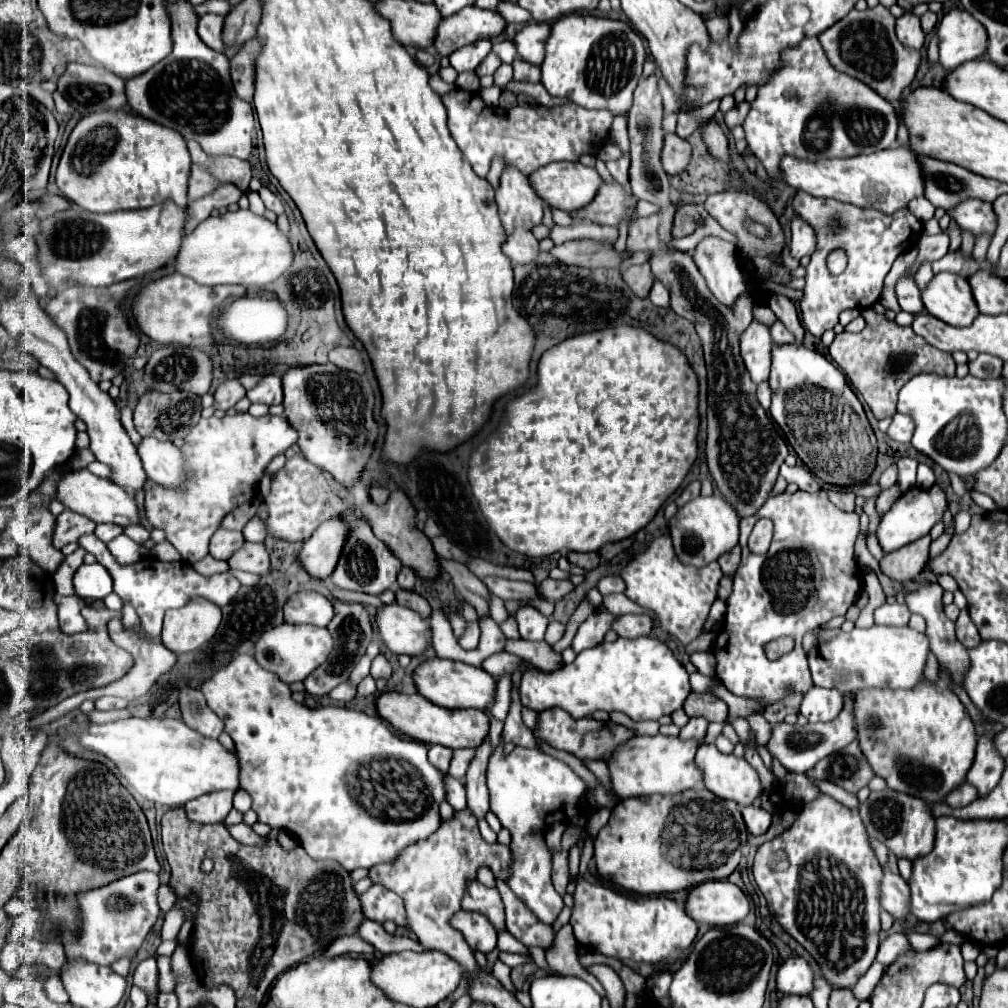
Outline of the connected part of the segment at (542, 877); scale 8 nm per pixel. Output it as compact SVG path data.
M501 737L500 745L492 752L488 762L486 784L490 792L490 810L500 818L502 826L512 832L510 848L514 852L514 864L508 886L542 922L552 924L564 908L564 902L550 880L552 858L544 842L544 832L550 822L570 820L576 816L576 810L582 804L582 794L588 786L568 764L540 750L514 748L510 754L504 754L502 744Z

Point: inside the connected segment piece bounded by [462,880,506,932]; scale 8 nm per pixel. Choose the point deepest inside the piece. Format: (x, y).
(478, 898)

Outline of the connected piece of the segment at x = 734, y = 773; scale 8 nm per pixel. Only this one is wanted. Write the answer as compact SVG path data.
M706 744L698 748L694 760L702 770L704 786L718 798L748 806L754 804L754 800L760 796L760 778L744 758L722 754L714 744Z

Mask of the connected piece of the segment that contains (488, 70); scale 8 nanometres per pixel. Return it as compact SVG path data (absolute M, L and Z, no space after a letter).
M490 52L484 60L482 60L482 64L476 68L476 74L478 76L486 76L486 74L494 74L496 72L496 68L502 64L502 60L498 58L498 54L494 54L494 52Z

